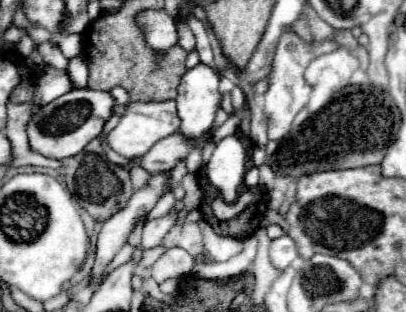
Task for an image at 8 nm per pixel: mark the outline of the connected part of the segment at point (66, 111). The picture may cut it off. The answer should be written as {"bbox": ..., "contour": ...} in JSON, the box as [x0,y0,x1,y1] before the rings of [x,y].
{"bbox":[26,88,114,160],"contour":[[[72,88],[64,96],[56,98],[54,102],[42,106],[36,114],[32,114],[26,128],[30,148],[46,158],[56,160],[76,156],[90,140],[94,140],[102,132],[104,122],[112,116],[112,106],[114,100],[108,92],[90,88]]]}

